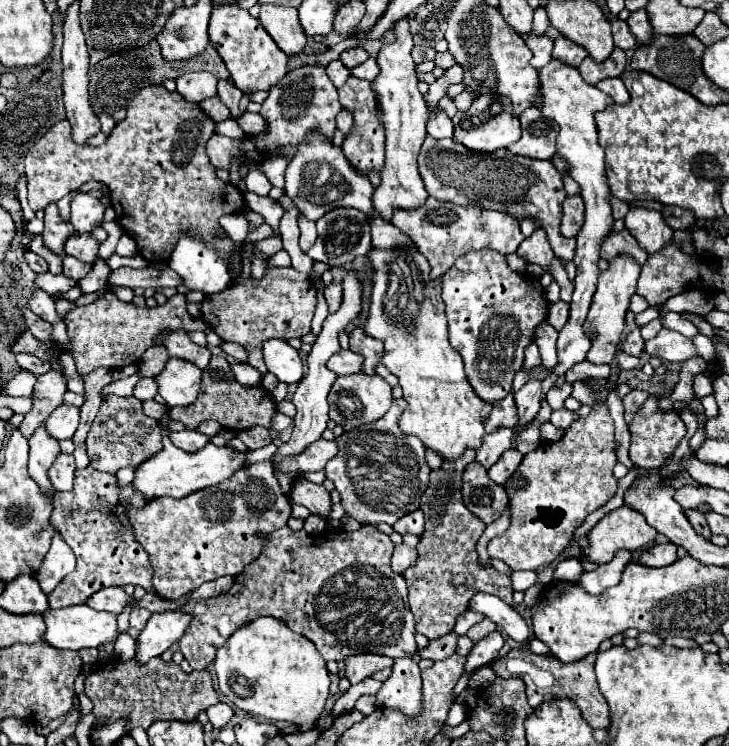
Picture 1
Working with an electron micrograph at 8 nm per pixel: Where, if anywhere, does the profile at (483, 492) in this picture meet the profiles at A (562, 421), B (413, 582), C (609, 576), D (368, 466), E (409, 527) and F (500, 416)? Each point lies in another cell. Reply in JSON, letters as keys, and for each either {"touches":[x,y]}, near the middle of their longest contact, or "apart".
{"A":"apart","B":{"touches":[462,497]},"C":"apart","D":"apart","E":"apart","F":"apart"}

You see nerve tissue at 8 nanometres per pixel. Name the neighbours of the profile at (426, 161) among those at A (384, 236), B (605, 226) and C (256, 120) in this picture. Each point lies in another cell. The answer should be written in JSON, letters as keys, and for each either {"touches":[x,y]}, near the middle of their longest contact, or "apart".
{"A":"apart","B":{"touches":[574,248]},"C":"apart"}

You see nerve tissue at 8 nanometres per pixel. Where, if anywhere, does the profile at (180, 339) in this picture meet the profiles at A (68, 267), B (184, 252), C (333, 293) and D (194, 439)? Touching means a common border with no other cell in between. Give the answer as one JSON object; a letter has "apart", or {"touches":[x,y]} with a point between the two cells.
{"A":"apart","B":"apart","C":"apart","D":"apart"}

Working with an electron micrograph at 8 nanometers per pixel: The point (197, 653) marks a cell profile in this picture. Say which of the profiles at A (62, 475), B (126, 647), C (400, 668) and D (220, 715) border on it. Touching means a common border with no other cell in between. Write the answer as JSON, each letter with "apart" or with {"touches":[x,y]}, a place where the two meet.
{"A":"apart","B":"apart","C":{"touches":[402,656]},"D":"apart"}

